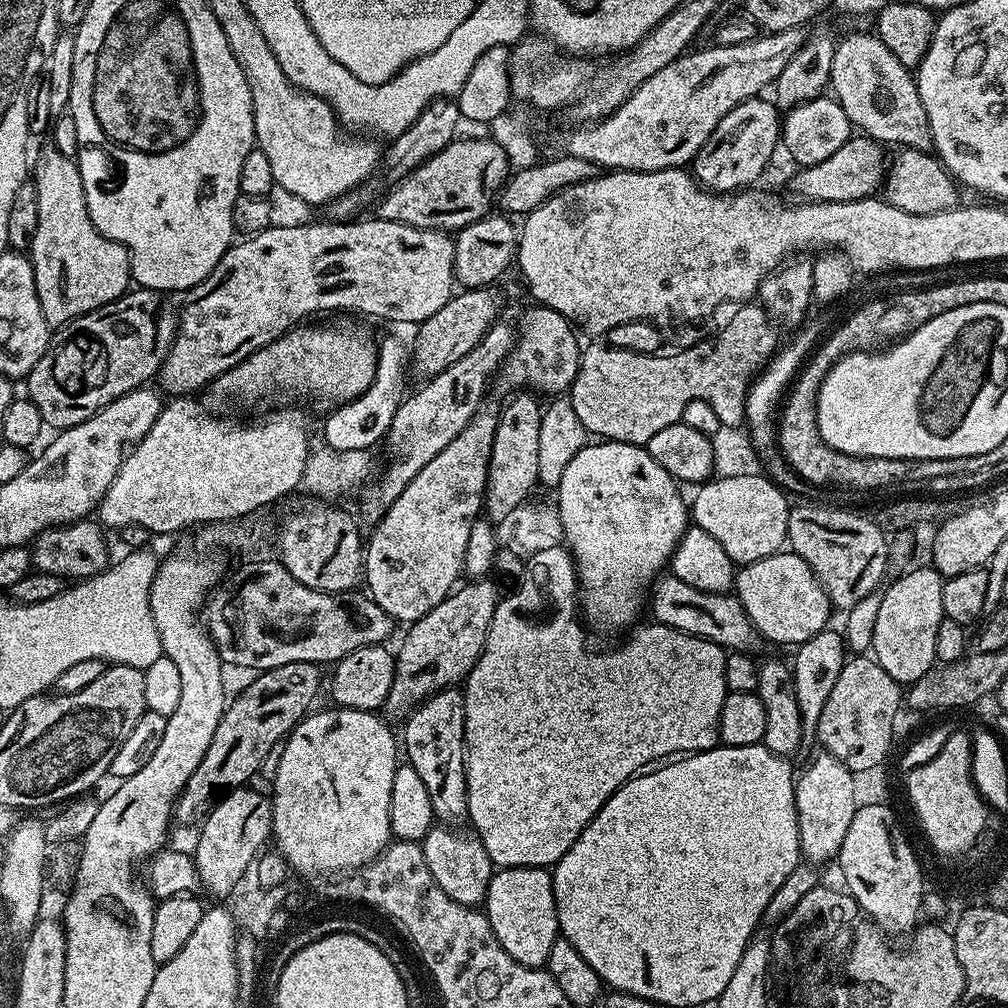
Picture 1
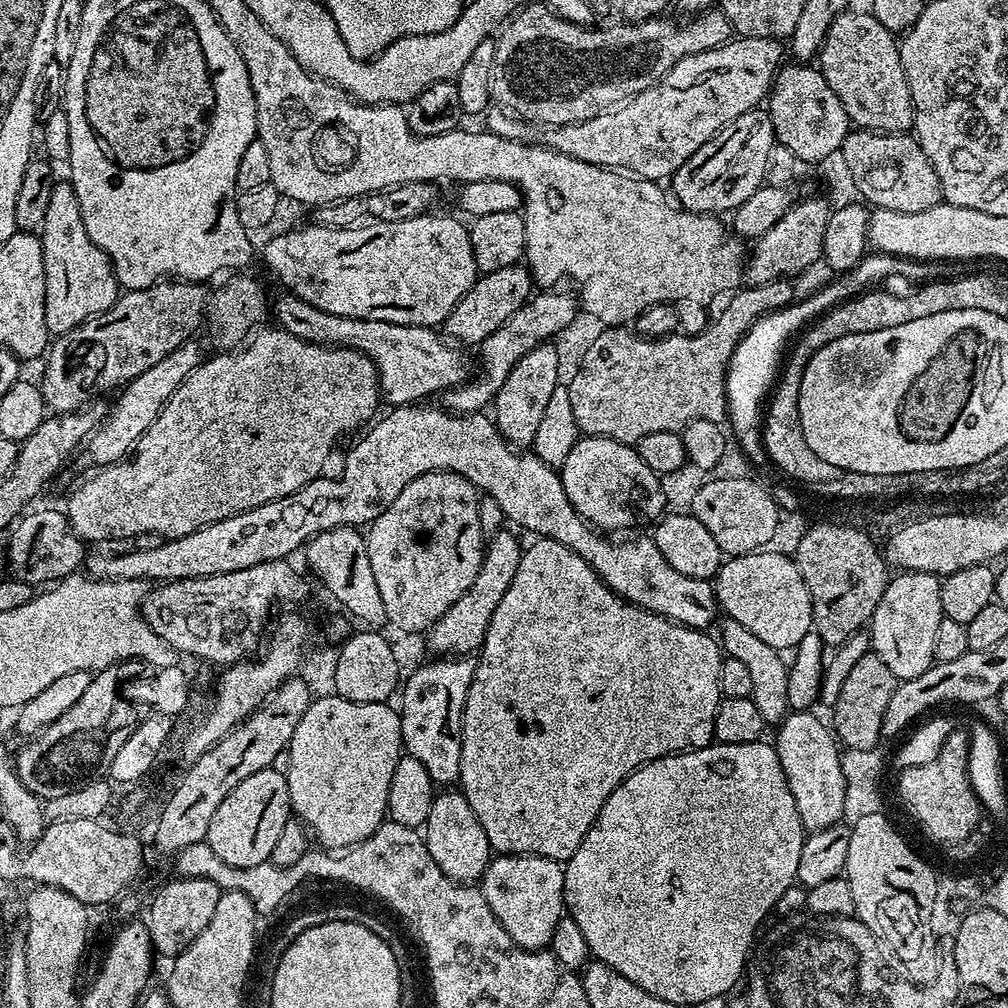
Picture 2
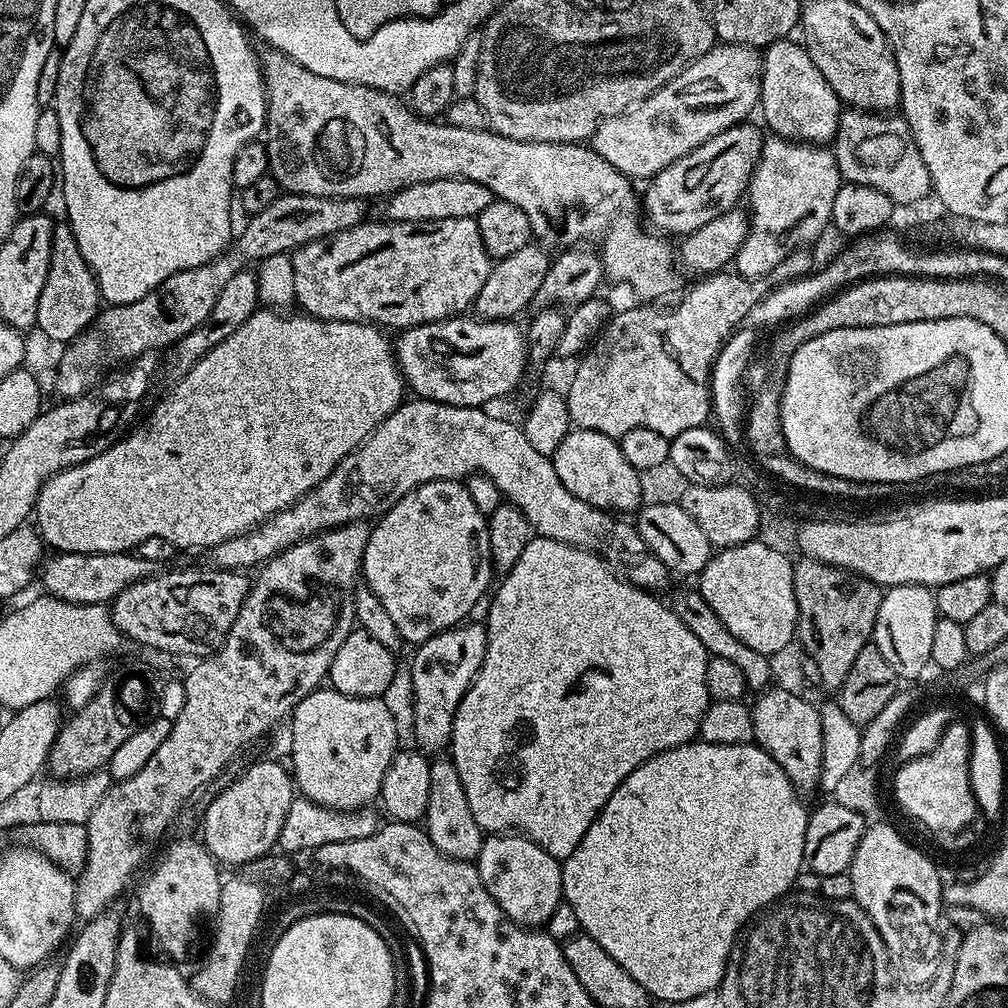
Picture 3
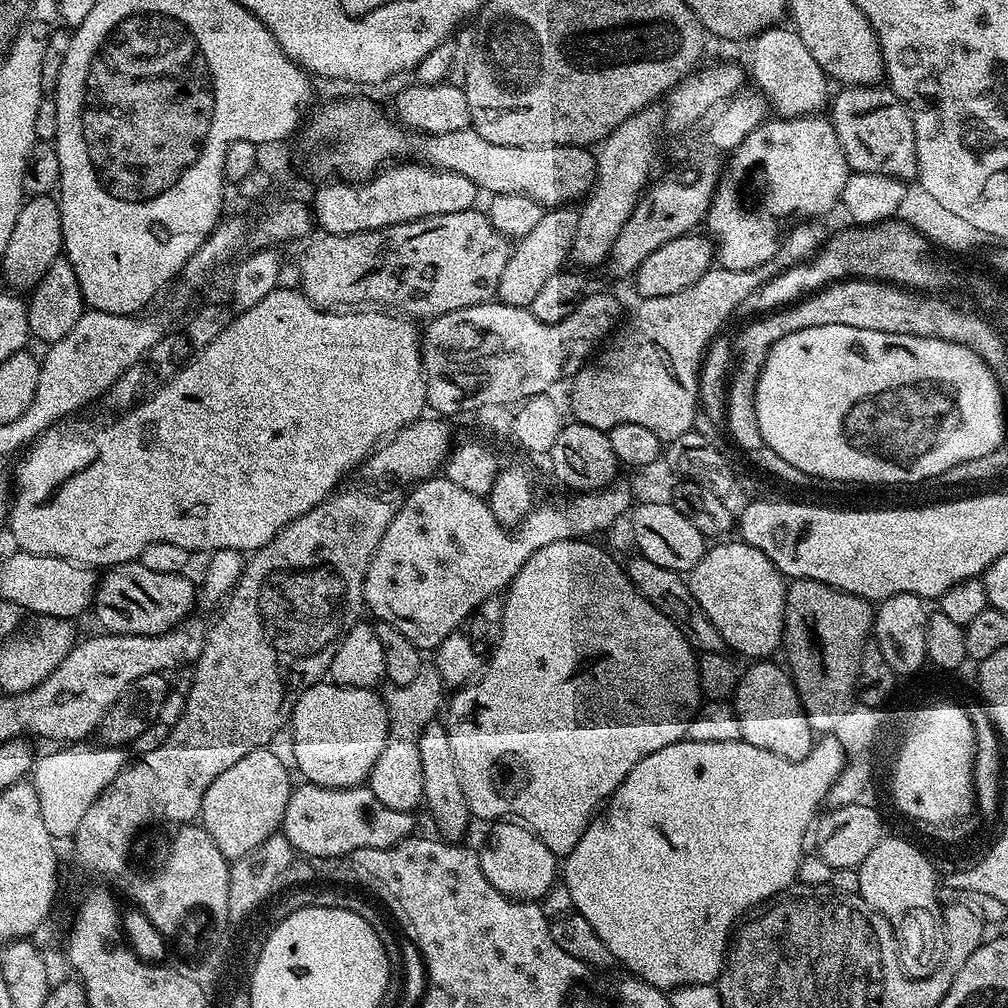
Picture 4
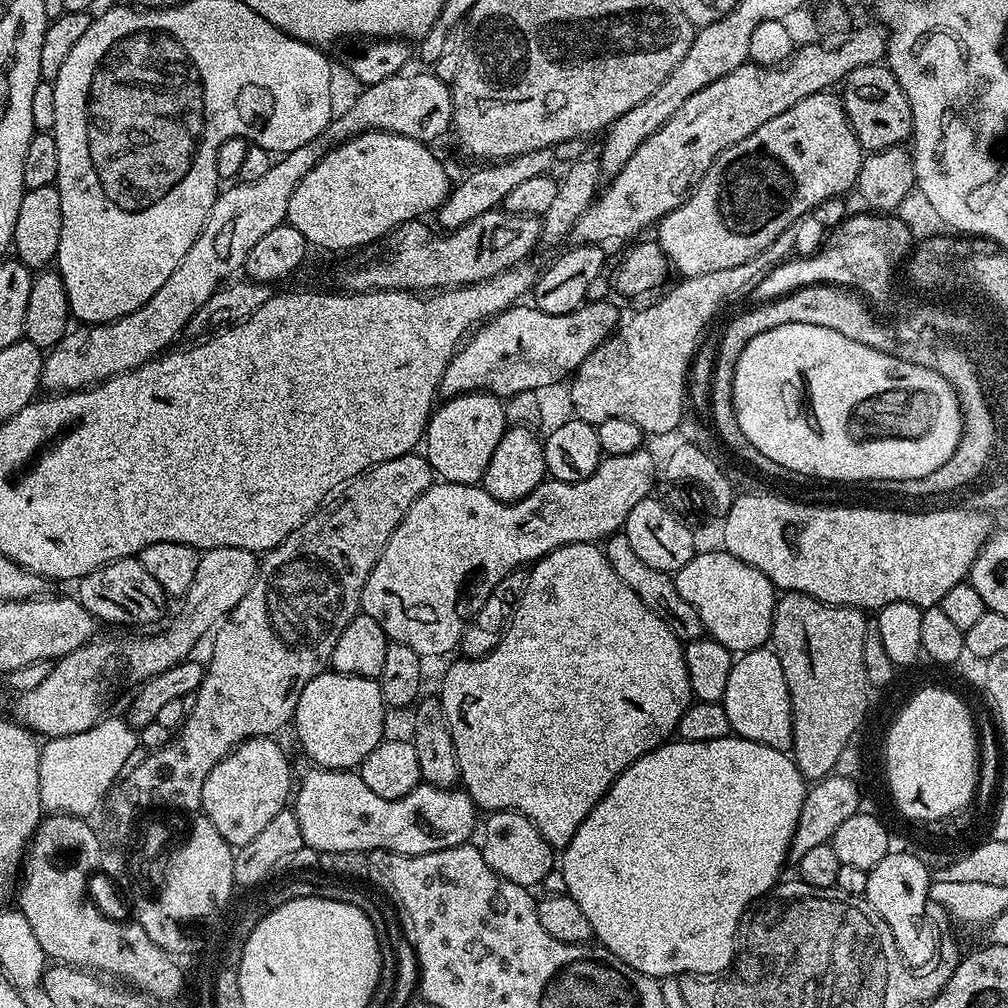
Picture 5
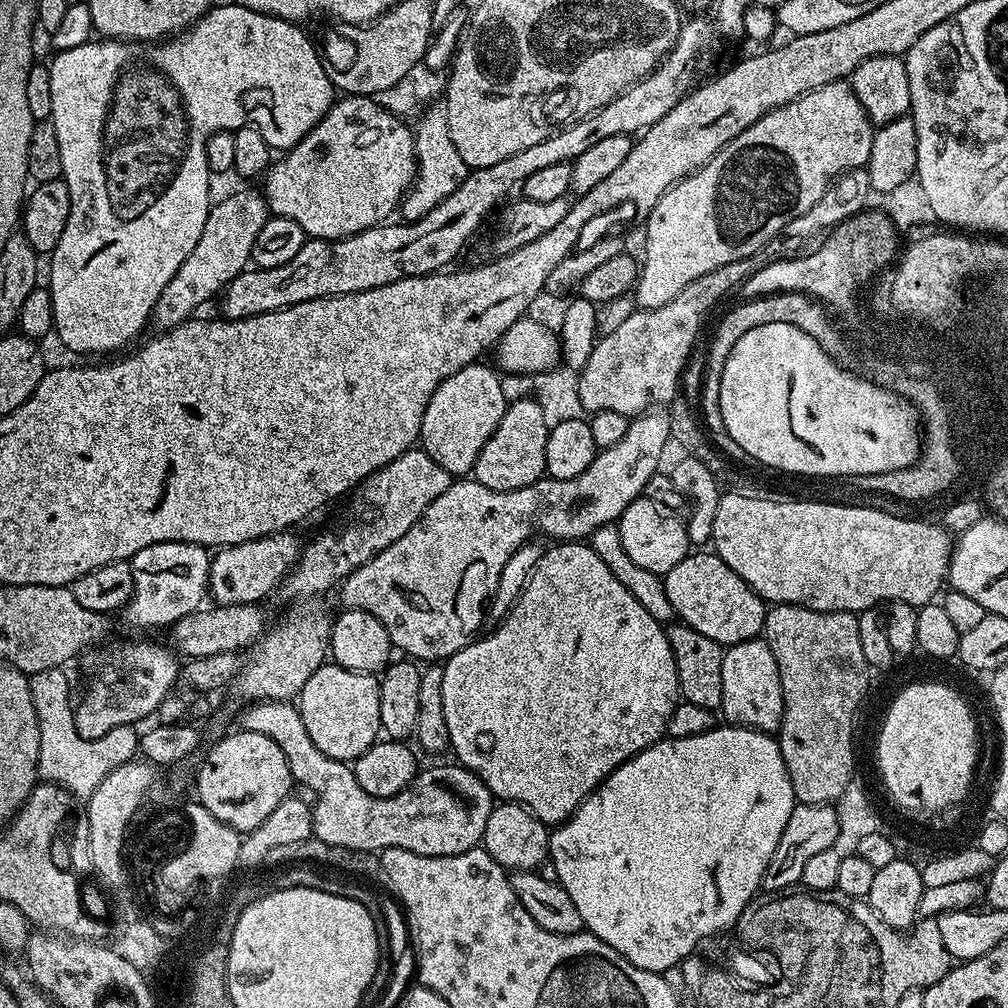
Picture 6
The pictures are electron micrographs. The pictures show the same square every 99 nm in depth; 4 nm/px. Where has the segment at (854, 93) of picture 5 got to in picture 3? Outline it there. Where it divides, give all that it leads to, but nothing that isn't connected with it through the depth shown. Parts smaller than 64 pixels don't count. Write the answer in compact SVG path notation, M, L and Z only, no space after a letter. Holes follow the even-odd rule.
M859 108L841 111L834 151L841 181L880 190L882 194L886 194L886 198L892 200L893 205L917 201L918 198L926 198L932 192L930 170L926 170L926 162L922 162L922 154L914 142L914 134L903 115L862 112Z

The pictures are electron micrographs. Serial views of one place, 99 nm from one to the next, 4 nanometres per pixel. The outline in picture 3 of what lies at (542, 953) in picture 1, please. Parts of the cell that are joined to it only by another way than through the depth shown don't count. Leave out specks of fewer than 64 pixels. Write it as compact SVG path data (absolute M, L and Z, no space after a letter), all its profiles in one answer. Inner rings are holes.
M492 834L485 839L482 850L476 855L475 866L478 874L482 878L482 886L498 902L500 909L515 922L521 924L523 928L539 929L547 925L550 914L554 914L556 907L562 903L564 891L562 890L562 864L554 859L542 846L538 846L534 841L528 839L523 834Z

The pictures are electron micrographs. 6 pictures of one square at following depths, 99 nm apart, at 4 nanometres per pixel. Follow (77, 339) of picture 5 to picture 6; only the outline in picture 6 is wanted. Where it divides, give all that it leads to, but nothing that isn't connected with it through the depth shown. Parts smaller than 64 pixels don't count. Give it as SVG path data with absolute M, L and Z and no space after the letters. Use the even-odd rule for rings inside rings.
M259 191L232 192L225 200L218 200L209 207L206 226L202 226L202 238L198 238L198 246L194 246L190 258L186 258L186 262L182 262L182 266L178 266L178 274L174 274L174 278L170 278L166 290L162 290L158 302L152 307L151 323L153 325L157 324L157 329L167 330L173 328L181 324L183 320L189 319L193 314L199 313L196 311L215 292L215 296L223 293L227 285L240 272L249 267L252 251L254 250L254 238L258 238L258 230L262 230L264 223L270 219L268 202Z

